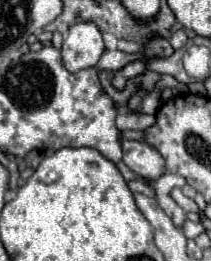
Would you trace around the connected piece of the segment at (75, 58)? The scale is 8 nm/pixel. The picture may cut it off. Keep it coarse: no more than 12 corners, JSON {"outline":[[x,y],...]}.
{"outline":[[94,23],[68,29],[60,51],[72,73],[94,67],[104,53]]}

